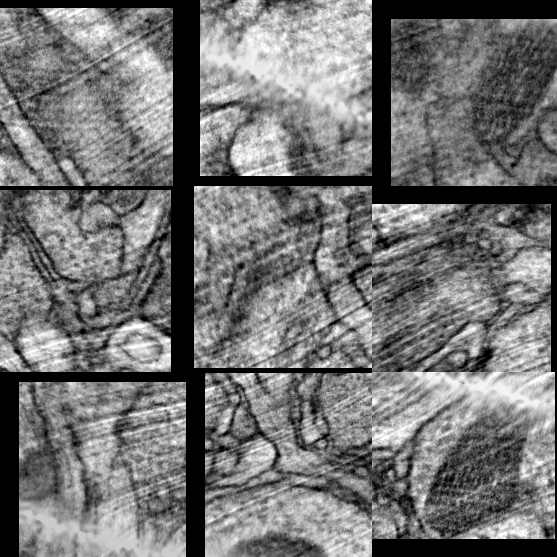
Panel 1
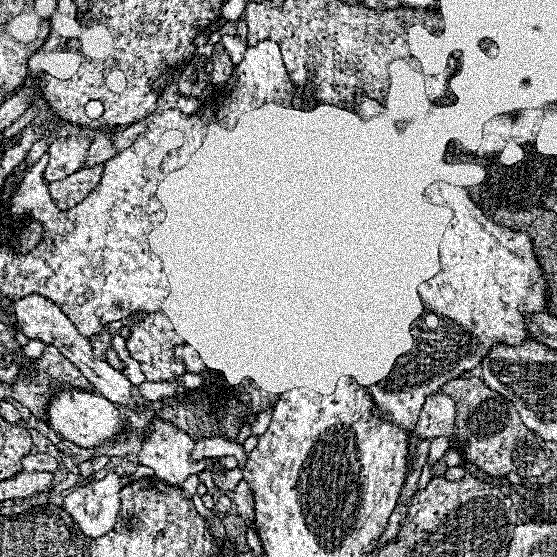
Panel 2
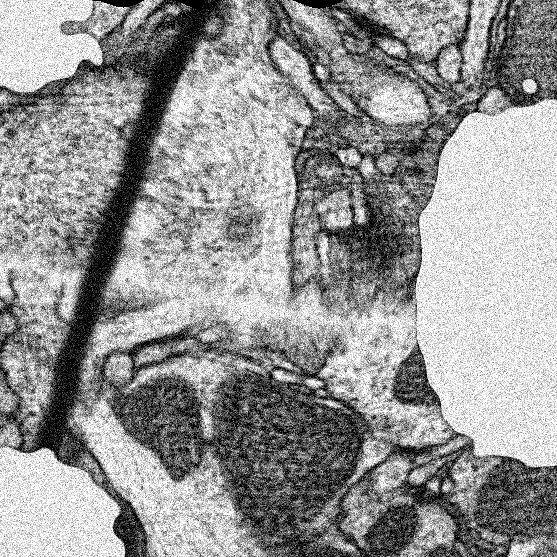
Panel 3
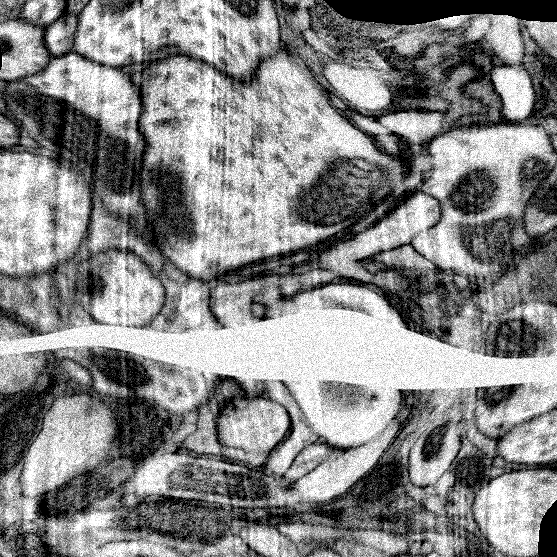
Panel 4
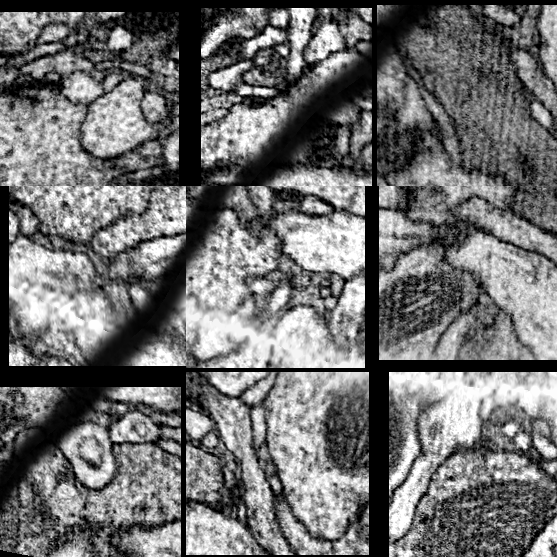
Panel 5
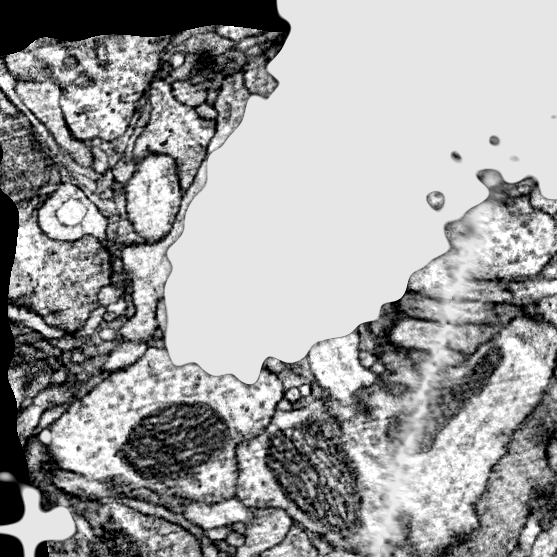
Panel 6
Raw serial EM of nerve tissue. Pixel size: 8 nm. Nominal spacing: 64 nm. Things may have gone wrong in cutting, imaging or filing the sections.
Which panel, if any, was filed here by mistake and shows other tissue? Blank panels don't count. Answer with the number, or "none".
4

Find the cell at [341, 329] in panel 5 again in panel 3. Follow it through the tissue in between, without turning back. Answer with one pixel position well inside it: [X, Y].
[202, 462]

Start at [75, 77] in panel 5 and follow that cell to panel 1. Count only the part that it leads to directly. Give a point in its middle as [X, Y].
[518, 241]

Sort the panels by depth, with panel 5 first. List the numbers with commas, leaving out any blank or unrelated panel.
5, 1, 6, 2, 3

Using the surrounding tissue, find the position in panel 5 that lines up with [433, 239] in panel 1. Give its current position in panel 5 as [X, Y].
[88, 21]

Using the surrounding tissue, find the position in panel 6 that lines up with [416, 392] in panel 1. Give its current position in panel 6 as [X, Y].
[183, 482]

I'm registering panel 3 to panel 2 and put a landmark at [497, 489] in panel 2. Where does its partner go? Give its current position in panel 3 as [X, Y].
[469, 527]

